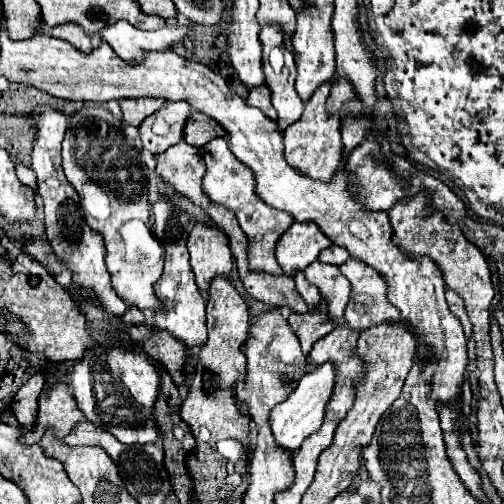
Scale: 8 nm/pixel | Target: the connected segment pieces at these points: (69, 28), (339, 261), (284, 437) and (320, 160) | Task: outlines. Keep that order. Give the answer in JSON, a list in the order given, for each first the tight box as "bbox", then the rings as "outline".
[{"bbox":[50,24,92,52],"outline":[[[64,24],[64,26],[56,26],[52,28],[50,36],[54,38],[60,38],[60,40],[66,40],[70,44],[74,44],[78,50],[82,52],[90,52],[92,50],[92,40],[90,36],[76,24]]]},{"bbox":[318,246,348,266],"outline":[[[328,246],[320,252],[318,256],[320,262],[324,264],[334,264],[334,266],[342,266],[348,260],[348,254],[344,254],[344,250],[340,250],[340,246]]]},{"bbox":[270,364,334,452],"outline":[[[324,364],[318,366],[312,372],[306,372],[300,382],[296,384],[296,388],[292,390],[292,394],[280,402],[278,406],[272,408],[270,412],[270,428],[272,428],[272,436],[276,440],[276,444],[288,452],[296,452],[300,448],[300,444],[304,442],[304,438],[308,434],[312,434],[312,430],[320,428],[320,422],[324,420],[324,408],[328,404],[328,398],[332,396],[332,386],[334,386],[334,370],[332,364]]]},{"bbox":[284,82,342,182],"outline":[[[328,82],[320,84],[312,98],[306,102],[304,114],[298,122],[286,128],[284,132],[284,158],[286,162],[300,174],[310,176],[320,182],[330,182],[334,172],[342,166],[342,140],[340,126],[336,126],[336,118],[328,118],[324,110],[324,102],[328,98]]]}]

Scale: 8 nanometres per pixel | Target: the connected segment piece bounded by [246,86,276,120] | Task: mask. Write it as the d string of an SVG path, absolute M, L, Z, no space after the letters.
M258 86L256 90L250 90L248 98L246 98L246 104L248 106L254 106L254 108L260 108L268 118L276 120L276 110L270 102L270 90L268 86Z

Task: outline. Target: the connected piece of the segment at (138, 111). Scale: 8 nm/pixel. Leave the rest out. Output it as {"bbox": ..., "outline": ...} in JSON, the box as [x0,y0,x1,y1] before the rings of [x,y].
{"bbox":[118,98,164,126],"outline":[[[122,98],[118,102],[122,108],[122,122],[126,126],[140,126],[148,114],[154,114],[164,106],[164,100],[160,98]]]}

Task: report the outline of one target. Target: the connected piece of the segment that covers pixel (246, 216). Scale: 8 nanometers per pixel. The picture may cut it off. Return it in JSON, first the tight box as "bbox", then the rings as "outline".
{"bbox":[202,138,294,274],"outline":[[[216,138],[208,142],[208,146],[202,148],[204,158],[206,158],[206,174],[202,178],[202,190],[204,194],[214,202],[222,204],[228,210],[234,212],[242,232],[248,238],[248,266],[250,270],[256,272],[268,272],[268,274],[282,274],[276,256],[274,256],[274,246],[278,238],[292,226],[294,218],[290,214],[284,214],[266,202],[262,202],[254,190],[254,174],[244,166],[228,148],[228,142],[224,138]]]}

